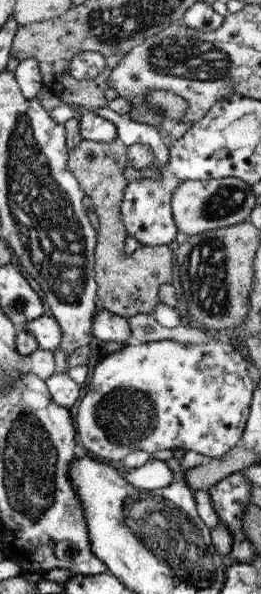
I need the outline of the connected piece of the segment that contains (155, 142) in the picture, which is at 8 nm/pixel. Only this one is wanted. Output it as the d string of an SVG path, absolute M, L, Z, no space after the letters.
M108 106L92 111L116 125L118 137L127 147L135 143L145 143L153 149L155 159L158 160L160 168L165 169L169 163L169 148L161 140L161 134L157 128L151 125L137 123L130 118L129 114L118 114Z

